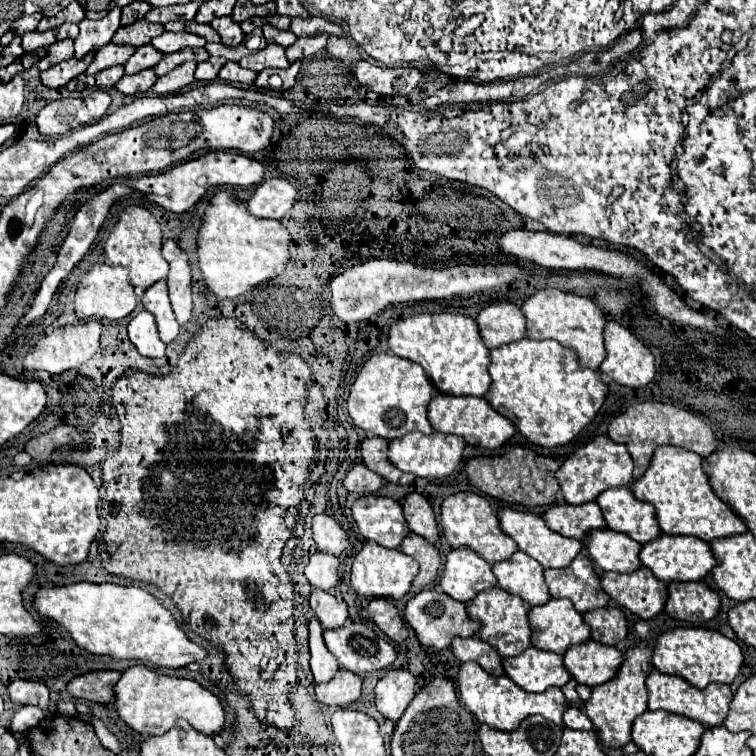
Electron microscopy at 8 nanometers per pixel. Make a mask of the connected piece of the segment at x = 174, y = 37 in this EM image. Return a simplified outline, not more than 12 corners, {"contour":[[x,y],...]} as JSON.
{"contour":[[164,32],[150,44],[162,54],[202,48],[206,40],[190,32]]}

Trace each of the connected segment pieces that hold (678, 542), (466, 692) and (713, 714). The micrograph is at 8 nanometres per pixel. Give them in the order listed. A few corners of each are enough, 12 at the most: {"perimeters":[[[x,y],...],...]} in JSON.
{"perimeters":[[[668,536],[640,560],[664,582],[698,582],[718,564],[708,542]],[[464,662],[458,694],[482,724],[516,730],[532,714],[564,728],[560,688],[530,694]],[[648,674],[648,708],[722,726],[730,686]]]}

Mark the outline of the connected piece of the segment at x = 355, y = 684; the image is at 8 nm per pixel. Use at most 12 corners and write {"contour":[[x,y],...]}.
{"contour":[[340,668],[316,684],[326,706],[346,708],[360,698],[362,676]]}

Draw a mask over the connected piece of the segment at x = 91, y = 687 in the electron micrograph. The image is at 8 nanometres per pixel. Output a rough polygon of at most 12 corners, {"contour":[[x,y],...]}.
{"contour":[[90,672],[70,680],[76,698],[110,704],[120,672]]}

